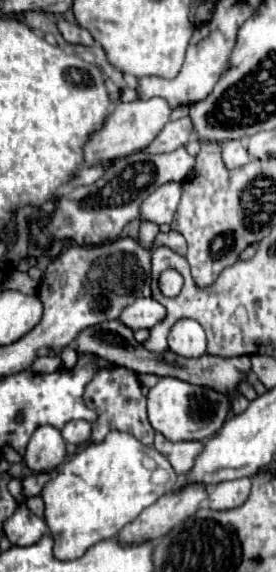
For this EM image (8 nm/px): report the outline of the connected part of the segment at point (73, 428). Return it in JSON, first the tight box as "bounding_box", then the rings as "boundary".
{"bounding_box":[61,421,91,445],"boundary":[[[69,421],[63,429],[61,429],[61,435],[67,443],[73,443],[73,445],[83,445],[89,441],[89,435],[91,435],[91,423],[87,421]]]}

